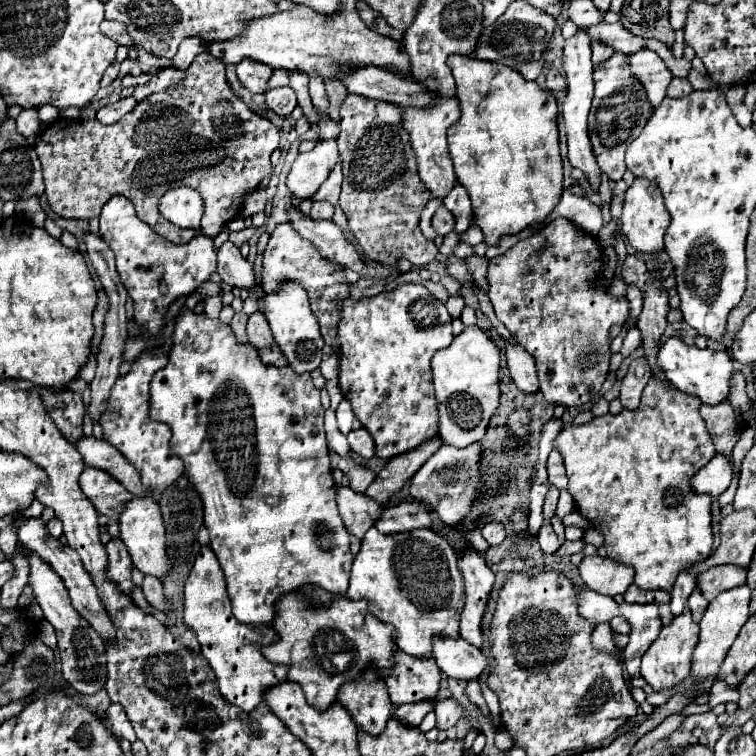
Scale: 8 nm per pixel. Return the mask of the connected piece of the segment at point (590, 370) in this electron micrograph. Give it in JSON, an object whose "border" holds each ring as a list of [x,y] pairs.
{"border":[[[566,218],[552,220],[538,234],[490,260],[488,296],[494,312],[536,360],[540,392],[554,406],[580,408],[598,396],[608,376],[610,326],[628,318],[626,298],[614,298],[594,286],[600,268],[602,252],[596,240]]]}

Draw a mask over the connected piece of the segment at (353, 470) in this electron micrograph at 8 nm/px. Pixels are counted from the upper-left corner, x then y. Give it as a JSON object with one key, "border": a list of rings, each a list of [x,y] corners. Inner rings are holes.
{"border":[[[340,458],[338,468],[340,468],[344,474],[350,476],[350,488],[352,488],[352,490],[364,492],[364,490],[372,484],[372,480],[376,478],[372,470],[366,470],[364,466],[358,466],[354,460],[350,462],[348,458]]]}

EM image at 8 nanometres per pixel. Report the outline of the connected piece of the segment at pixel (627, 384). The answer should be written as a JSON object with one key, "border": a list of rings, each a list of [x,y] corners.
{"border":[[[644,356],[632,360],[626,376],[622,378],[622,386],[620,386],[620,402],[624,408],[628,408],[628,410],[638,408],[642,390],[648,384],[650,376],[652,376],[652,370],[650,370]]]}

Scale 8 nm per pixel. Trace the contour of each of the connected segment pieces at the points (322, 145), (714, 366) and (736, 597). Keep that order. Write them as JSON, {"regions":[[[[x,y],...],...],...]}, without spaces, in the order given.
{"regions":[[[[322,140],[316,144],[312,152],[298,154],[286,178],[286,186],[296,198],[310,198],[318,192],[320,184],[328,178],[336,164],[338,164],[336,142]]],[[[668,338],[662,342],[658,352],[658,366],[666,372],[666,378],[682,392],[696,396],[702,404],[720,404],[728,400],[730,394],[730,378],[734,374],[732,358],[726,352],[716,352],[710,348],[696,348],[680,342],[680,338]]],[[[744,584],[744,586],[736,586],[728,592],[722,592],[720,596],[716,596],[702,622],[700,622],[700,642],[694,650],[694,666],[692,666],[692,676],[700,676],[700,678],[706,678],[706,676],[716,676],[718,674],[718,668],[720,664],[724,662],[732,642],[736,640],[740,628],[746,624],[746,618],[750,616],[748,614],[748,604],[750,604],[750,588]]]]}

